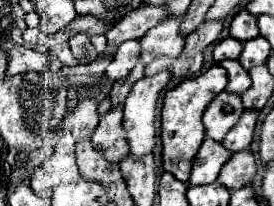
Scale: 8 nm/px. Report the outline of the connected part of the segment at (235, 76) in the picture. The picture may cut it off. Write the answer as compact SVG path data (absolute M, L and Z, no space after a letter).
M223 59L221 67L227 69L227 75L229 75L229 85L225 91L229 93L243 93L251 87L251 77L249 73L241 67L241 63L237 59Z

